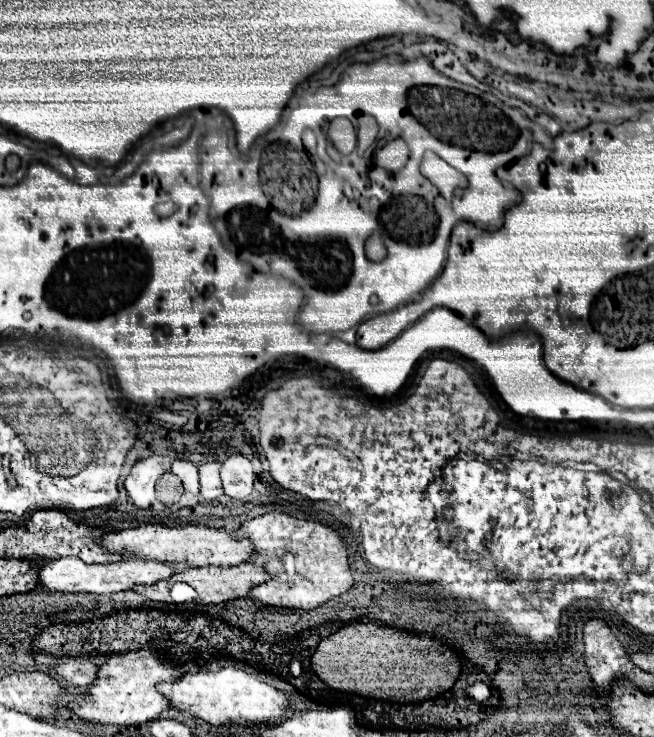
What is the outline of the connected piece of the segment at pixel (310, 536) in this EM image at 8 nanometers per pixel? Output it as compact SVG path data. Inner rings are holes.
M266 512L250 522L240 524L234 532L236 540L248 538L254 546L254 556L262 560L262 568L270 574L270 580L250 590L248 598L260 606L282 606L282 608L304 608L312 610L324 604L328 598L346 592L354 580L350 576L346 544L328 526L310 520L298 520L282 512ZM290 552L294 562L288 562L288 570L280 558Z

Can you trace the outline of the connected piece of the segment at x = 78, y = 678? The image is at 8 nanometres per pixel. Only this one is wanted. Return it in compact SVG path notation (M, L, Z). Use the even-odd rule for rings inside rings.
M68 658L60 666L54 666L54 670L60 678L66 680L66 684L74 686L84 686L94 682L94 678L98 678L98 666L94 666L90 660Z

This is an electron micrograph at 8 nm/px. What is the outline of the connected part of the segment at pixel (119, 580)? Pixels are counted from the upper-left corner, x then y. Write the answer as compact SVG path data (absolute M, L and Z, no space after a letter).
M56 558L38 566L38 588L58 592L90 592L90 594L116 594L130 590L136 584L154 584L176 572L176 566L146 560L120 560L112 564L84 564L80 558Z

